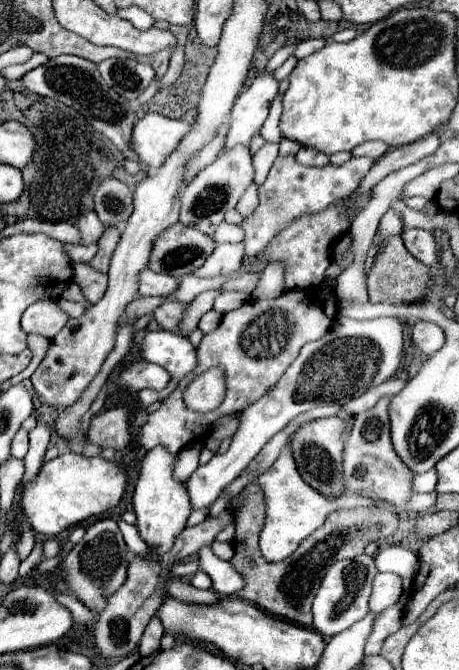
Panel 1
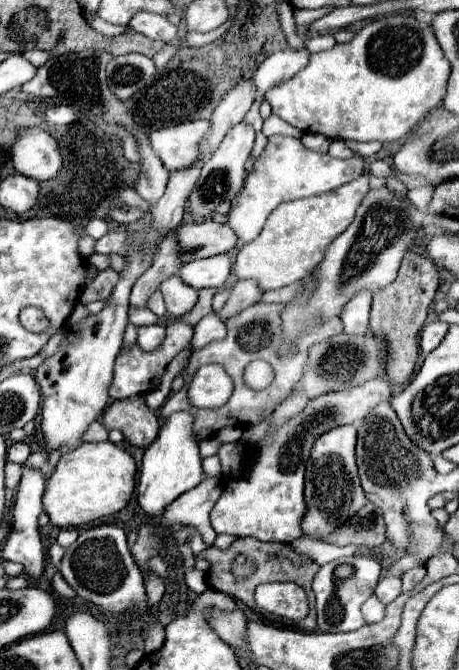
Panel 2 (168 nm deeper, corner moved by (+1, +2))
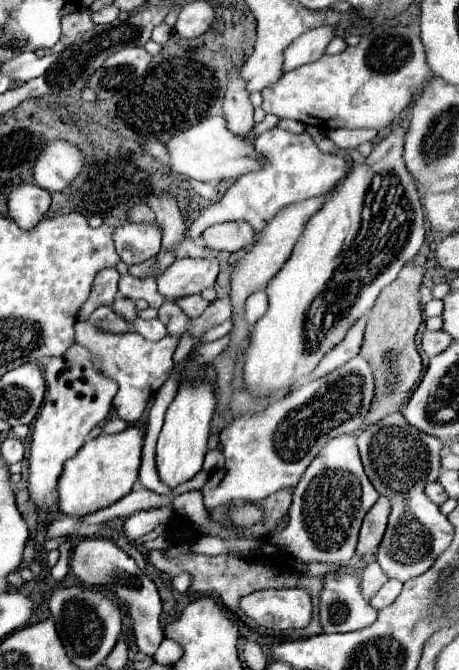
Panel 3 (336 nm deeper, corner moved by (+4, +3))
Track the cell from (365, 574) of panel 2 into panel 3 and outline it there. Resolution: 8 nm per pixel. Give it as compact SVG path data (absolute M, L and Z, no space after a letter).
M338 567L336 571L328 571L322 577L324 589L320 595L320 625L324 633L346 633L346 631L356 631L368 627L378 611L368 605L360 593L360 573L352 567Z

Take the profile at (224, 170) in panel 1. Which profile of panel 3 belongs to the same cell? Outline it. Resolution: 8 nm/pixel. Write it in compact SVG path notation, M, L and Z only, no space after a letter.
M238 69L232 71L228 91L224 97L224 119L228 123L228 131L232 131L238 137L246 137L254 127L254 107L248 99L248 93L244 93L244 81L240 81L236 73Z

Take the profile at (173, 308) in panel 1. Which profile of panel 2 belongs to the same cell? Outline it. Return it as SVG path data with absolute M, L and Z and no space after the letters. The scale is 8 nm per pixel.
M155 290L155 294L151 294L151 298L147 300L147 308L149 310L153 310L159 318L163 318L165 314L167 314L167 310L165 310L165 302L163 302L163 294L161 294L161 290Z

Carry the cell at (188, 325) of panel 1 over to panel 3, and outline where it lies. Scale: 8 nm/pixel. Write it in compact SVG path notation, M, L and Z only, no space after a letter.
M78 321L74 331L76 331L76 343L92 349L98 369L118 383L118 393L112 401L118 417L124 419L126 423L138 421L148 401L156 395L160 385L168 379L168 373L174 365L172 355L178 347L178 337L166 335L164 339L150 343L144 337L140 337L140 333L136 331L106 333L106 331L94 329L94 325L90 325L88 321Z

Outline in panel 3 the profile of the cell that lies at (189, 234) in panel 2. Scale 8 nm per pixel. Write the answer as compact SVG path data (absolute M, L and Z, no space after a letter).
M246 221L212 225L202 233L204 247L210 251L240 251L252 243L254 229Z

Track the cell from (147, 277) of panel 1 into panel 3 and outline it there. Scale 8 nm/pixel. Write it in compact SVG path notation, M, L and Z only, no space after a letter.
M190 295L176 299L176 305L188 315L188 317L200 317L200 313L208 307L208 301L202 299L202 295Z

